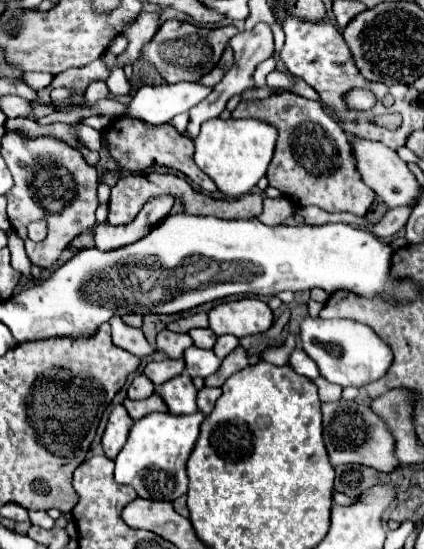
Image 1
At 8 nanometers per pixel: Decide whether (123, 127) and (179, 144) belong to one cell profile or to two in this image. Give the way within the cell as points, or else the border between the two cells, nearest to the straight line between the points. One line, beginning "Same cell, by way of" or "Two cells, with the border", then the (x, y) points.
Same cell, by way of (151, 137)

